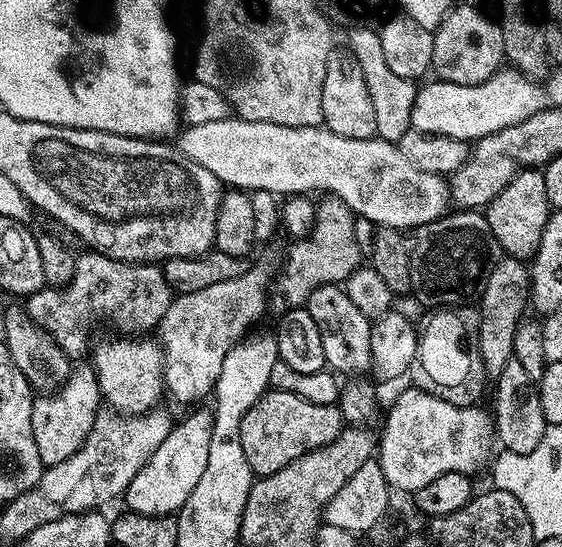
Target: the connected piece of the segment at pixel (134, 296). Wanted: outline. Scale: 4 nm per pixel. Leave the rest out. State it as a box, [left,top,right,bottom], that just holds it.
[26,253,174,361]

